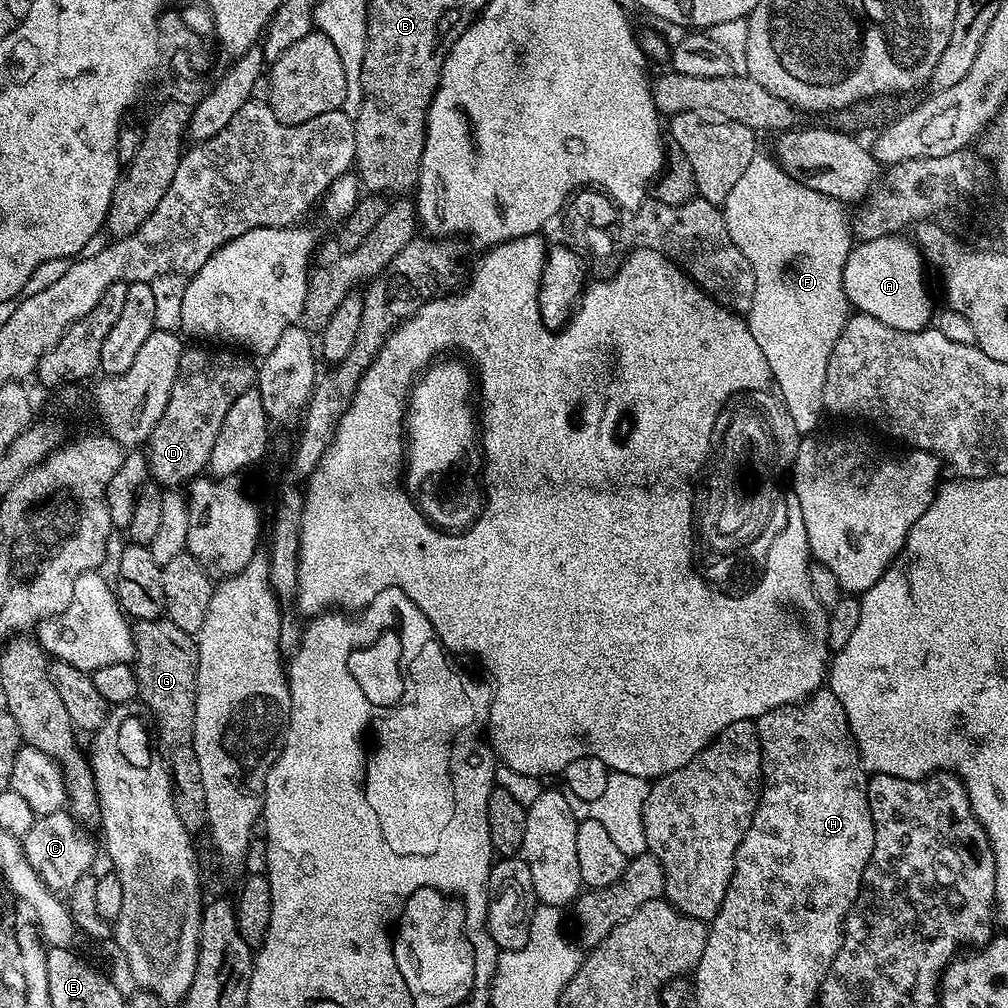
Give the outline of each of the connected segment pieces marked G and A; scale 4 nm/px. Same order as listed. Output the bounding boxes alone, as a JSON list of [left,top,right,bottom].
[[131,618,208,834],[844,234,934,332]]

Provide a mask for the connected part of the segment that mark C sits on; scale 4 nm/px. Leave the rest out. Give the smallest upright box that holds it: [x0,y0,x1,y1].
[22,810,94,895]

